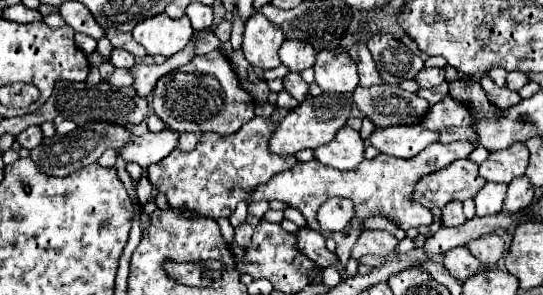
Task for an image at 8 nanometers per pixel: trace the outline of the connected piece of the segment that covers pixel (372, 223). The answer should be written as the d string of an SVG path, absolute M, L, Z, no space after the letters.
M370 217L367 218L363 225L365 230L369 229L381 229L386 230L392 235L394 235L398 240L402 240L406 236L406 232L397 227L394 223L381 217Z

